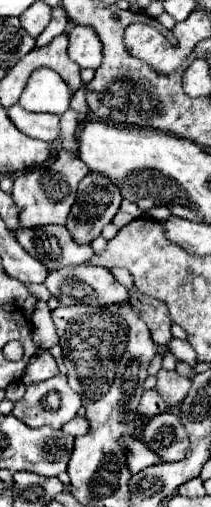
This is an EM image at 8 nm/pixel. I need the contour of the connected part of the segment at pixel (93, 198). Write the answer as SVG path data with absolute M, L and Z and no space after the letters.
M88 174L78 186L76 204L70 210L66 228L78 244L90 244L100 236L102 228L112 222L122 196L104 176Z

